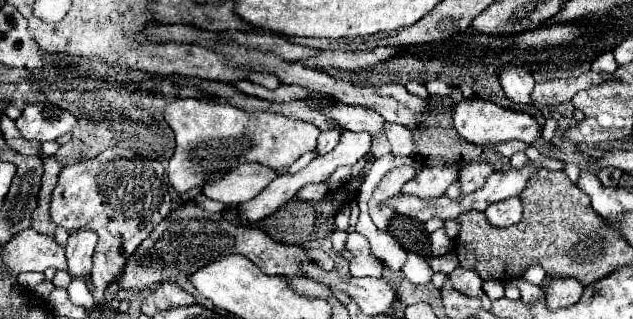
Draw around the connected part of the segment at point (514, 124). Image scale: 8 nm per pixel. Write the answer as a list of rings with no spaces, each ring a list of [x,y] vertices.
[[[467,98],[465,102],[457,104],[453,110],[453,122],[455,122],[455,130],[467,142],[473,142],[473,144],[507,142],[507,140],[523,140],[527,144],[535,144],[541,138],[541,126],[533,116],[503,108],[503,106],[483,100],[483,98]]]

